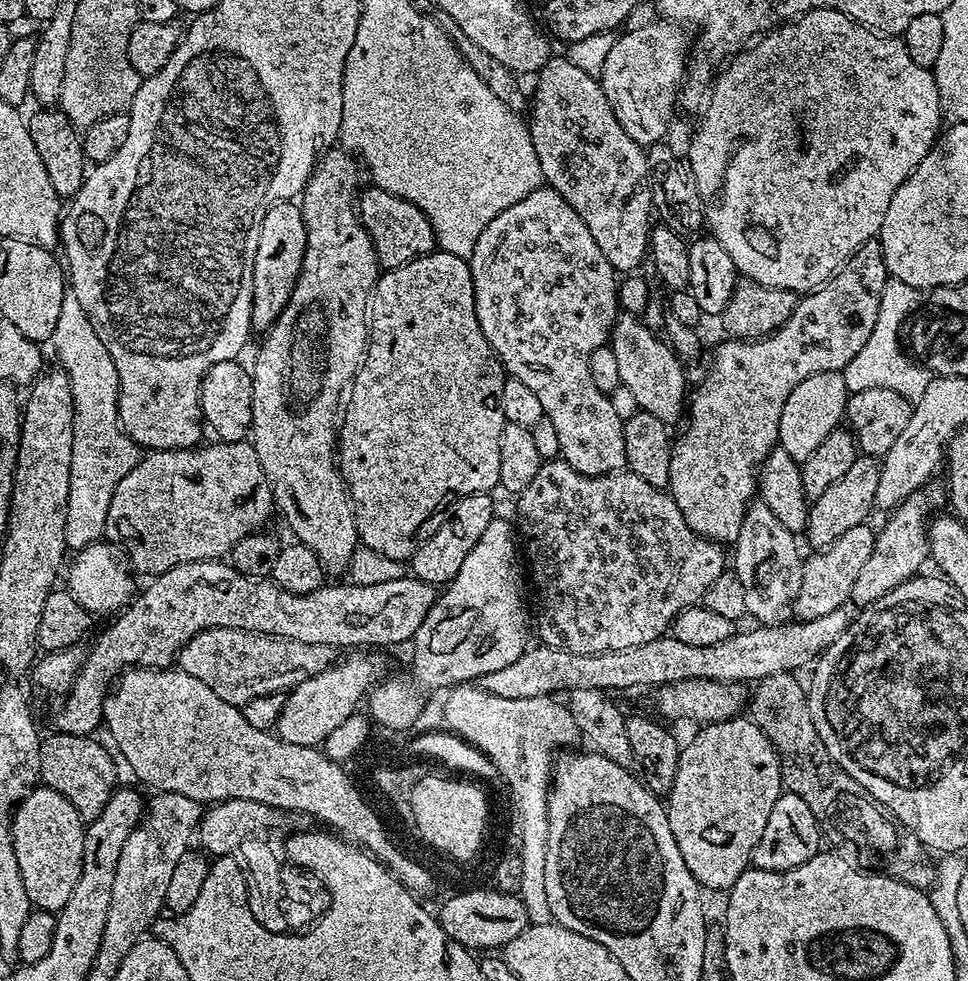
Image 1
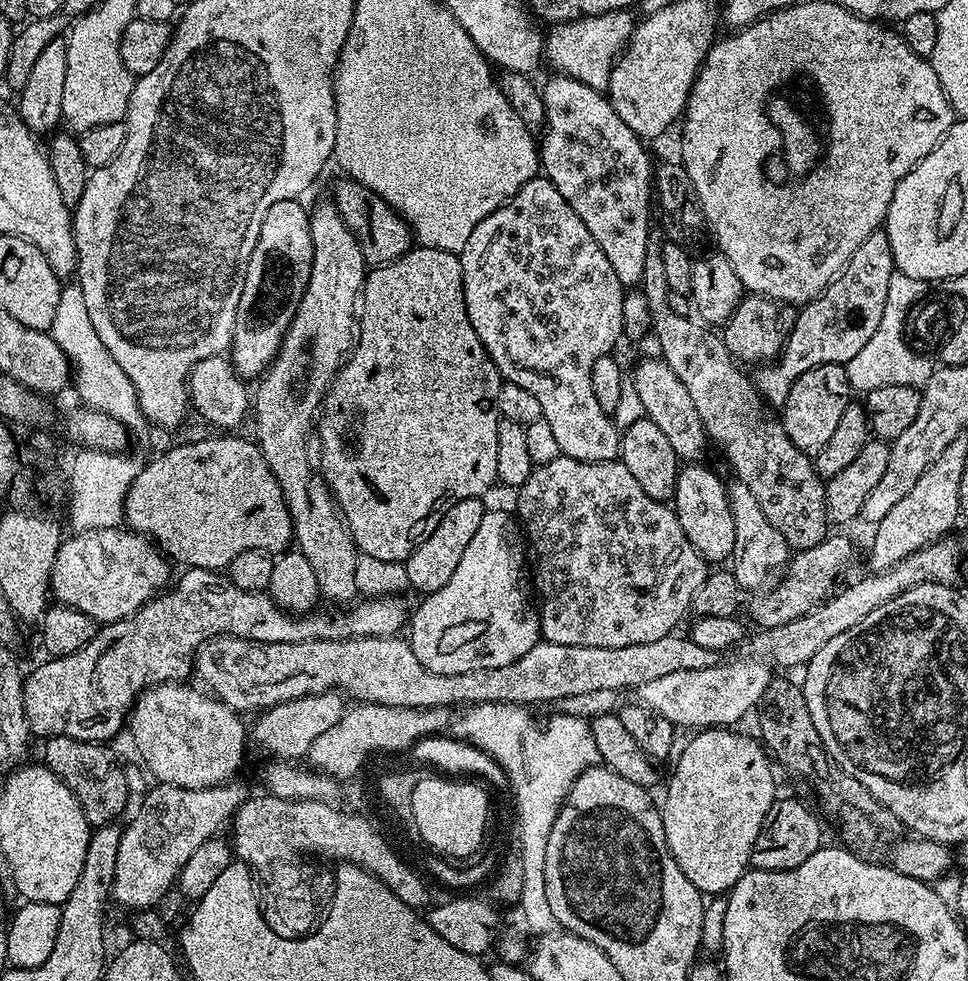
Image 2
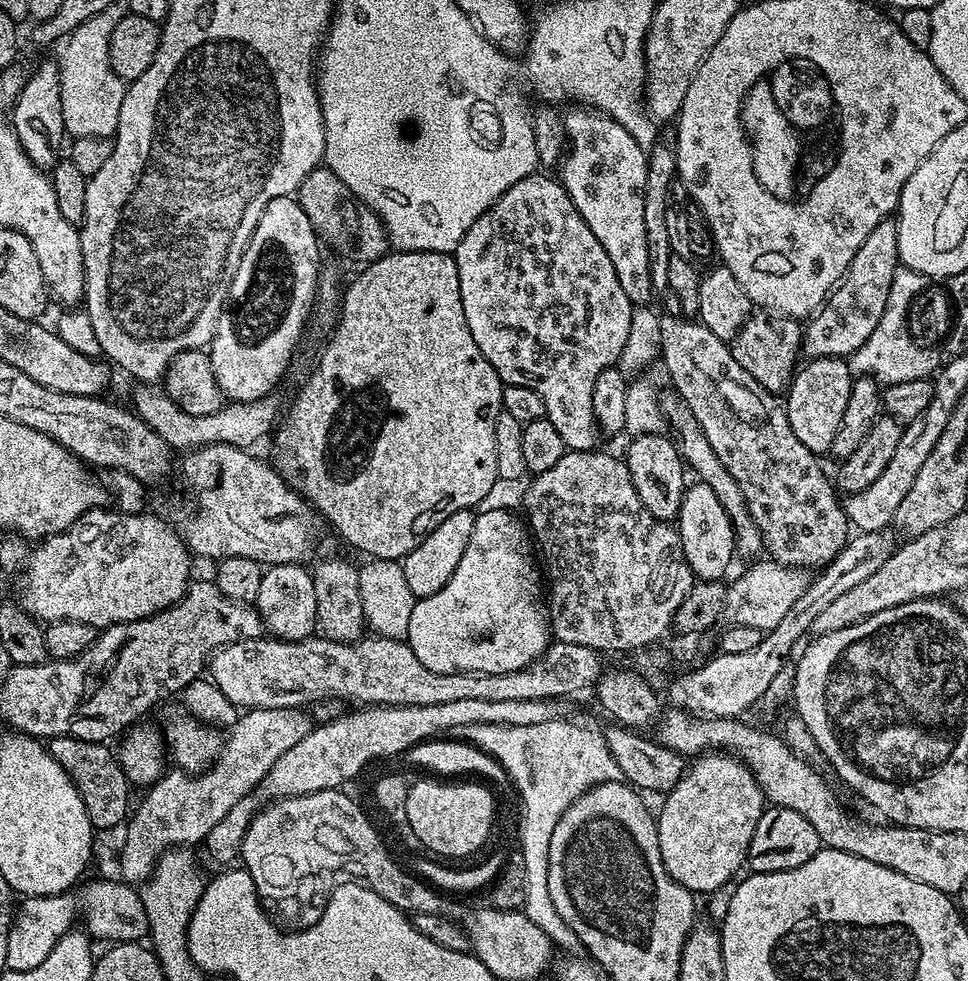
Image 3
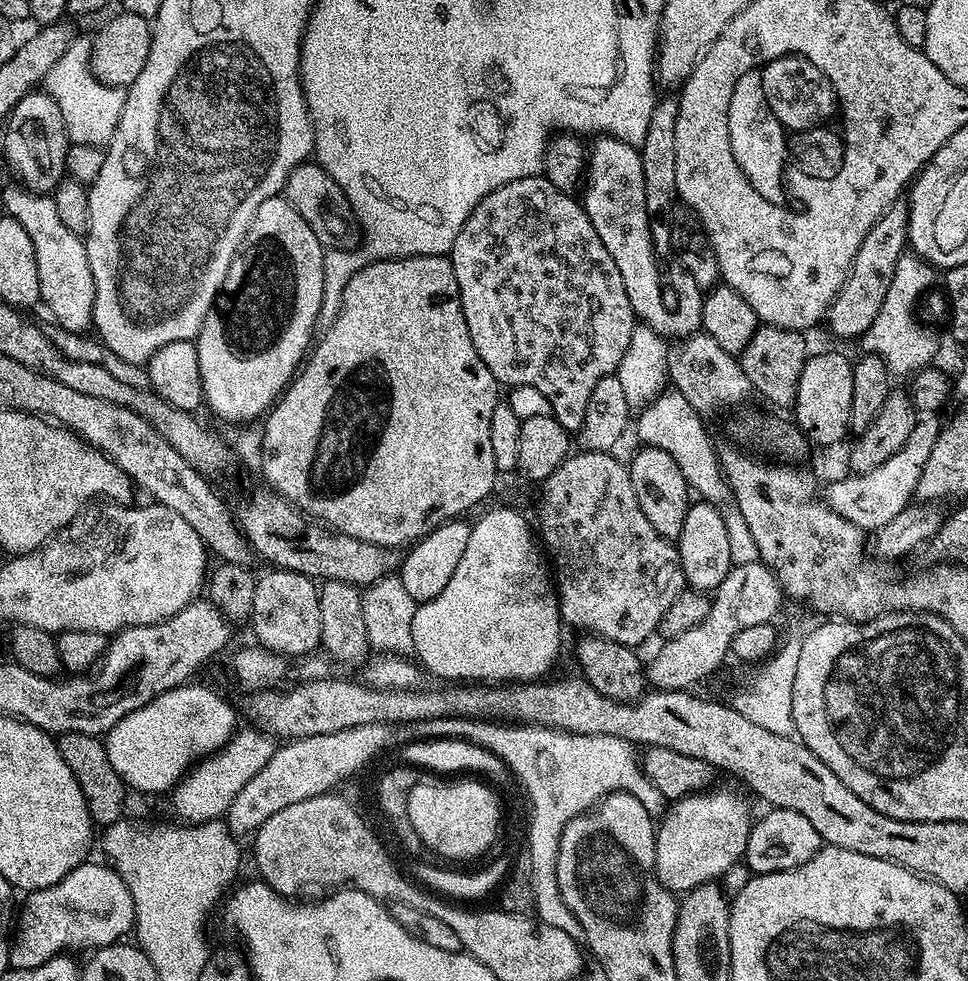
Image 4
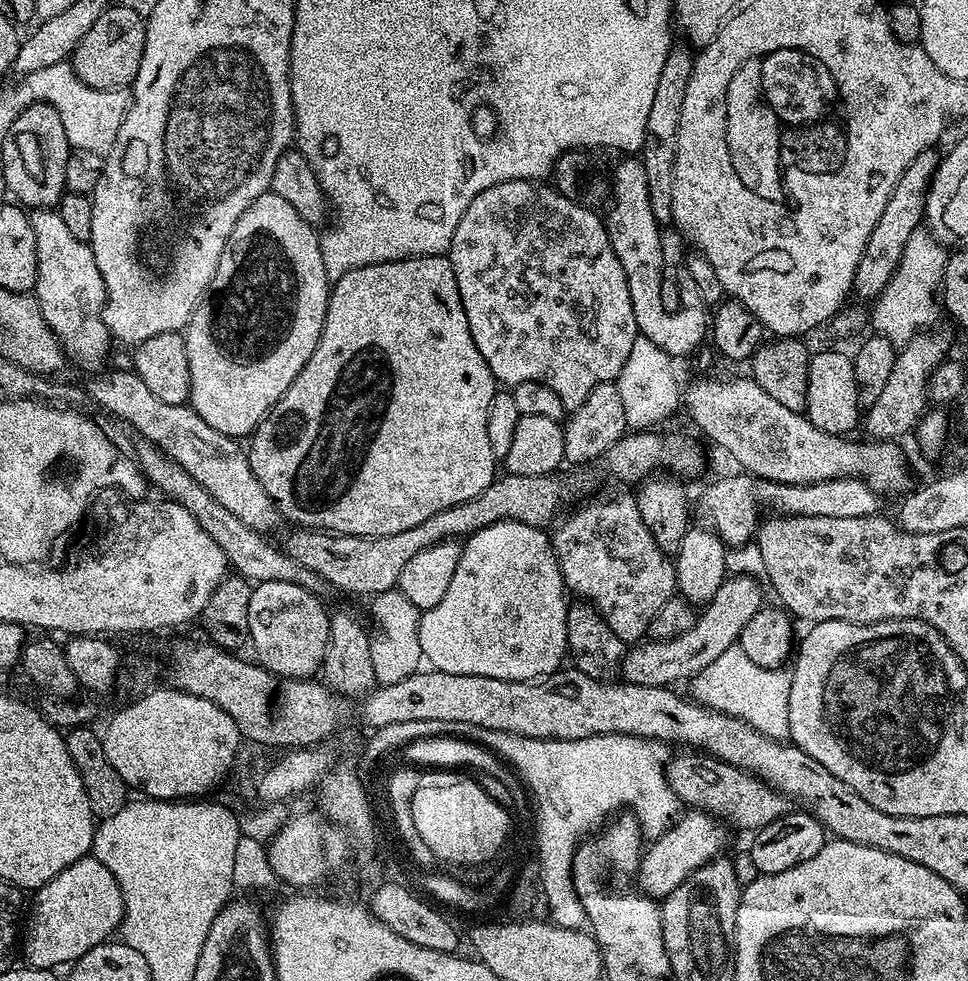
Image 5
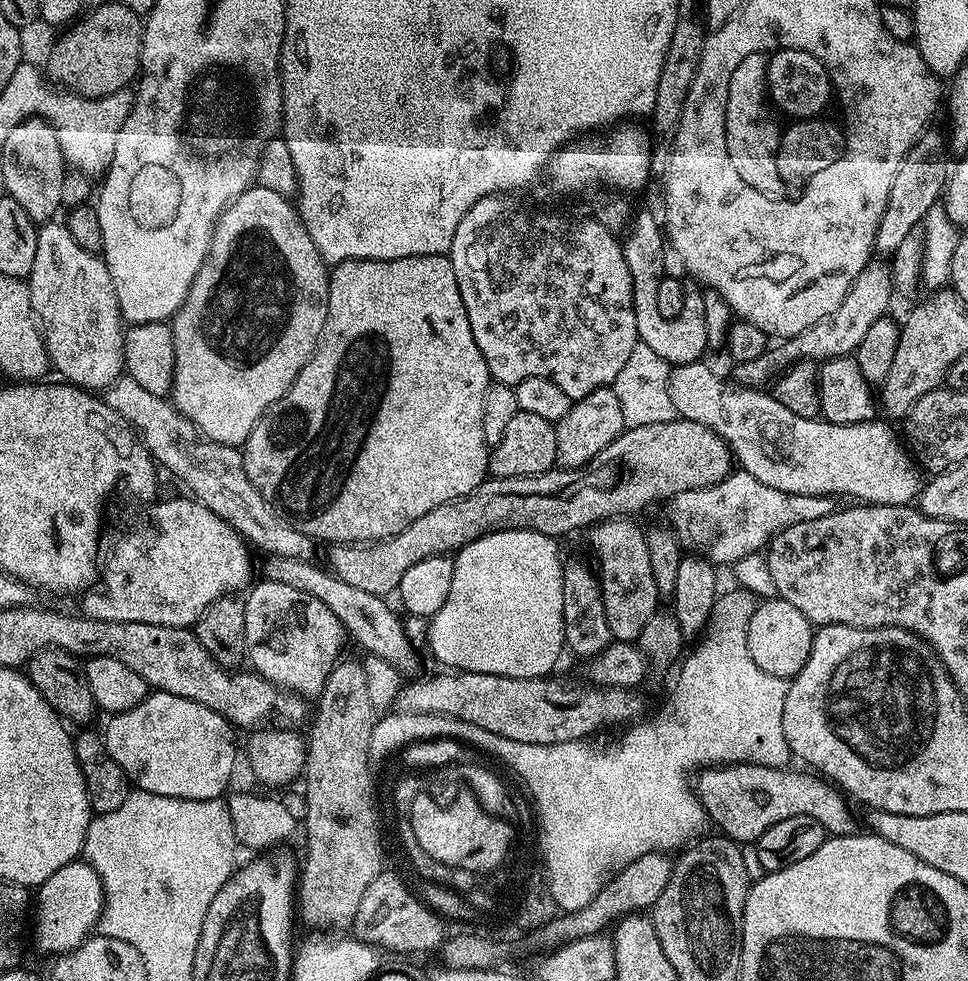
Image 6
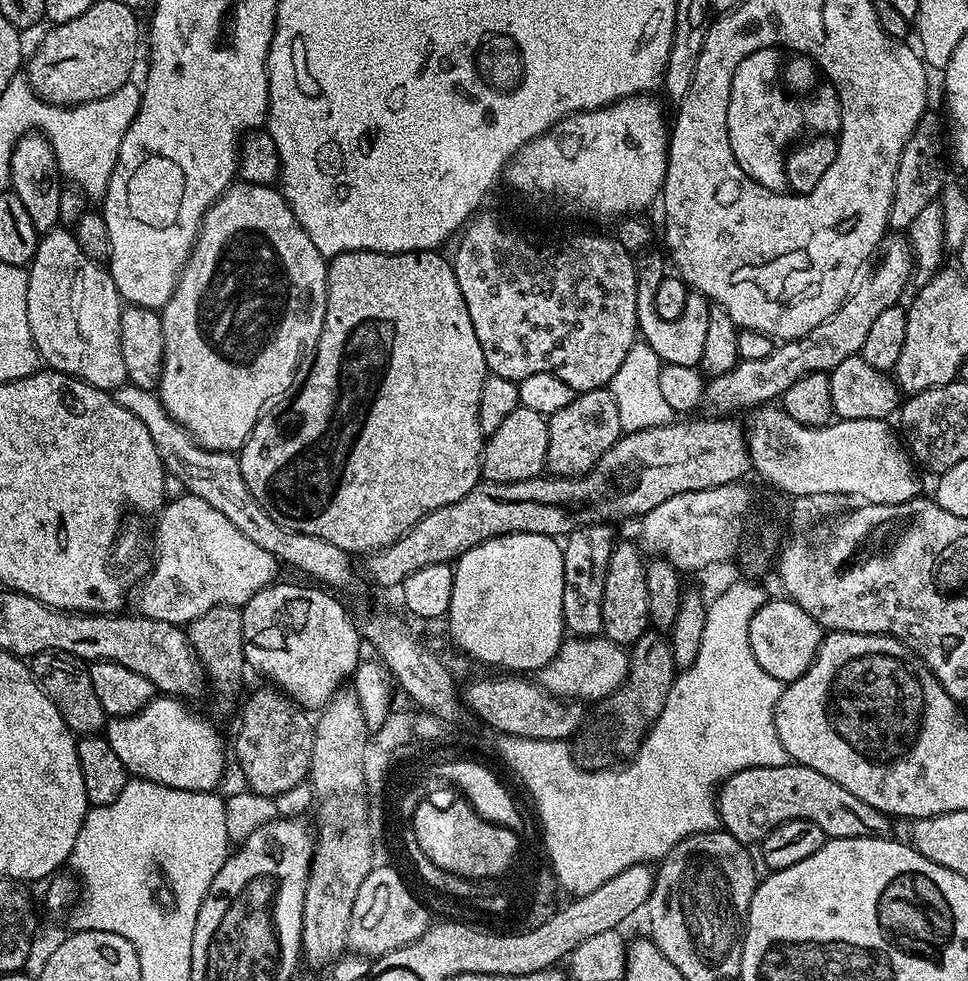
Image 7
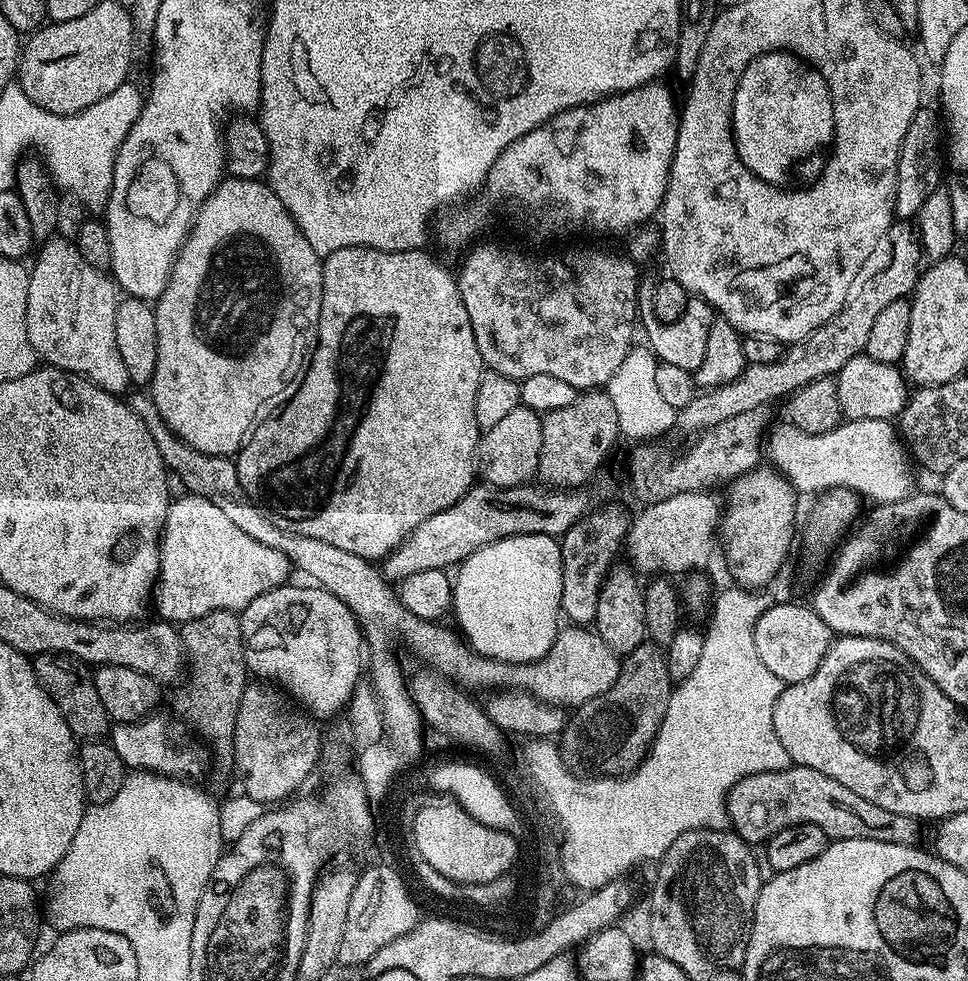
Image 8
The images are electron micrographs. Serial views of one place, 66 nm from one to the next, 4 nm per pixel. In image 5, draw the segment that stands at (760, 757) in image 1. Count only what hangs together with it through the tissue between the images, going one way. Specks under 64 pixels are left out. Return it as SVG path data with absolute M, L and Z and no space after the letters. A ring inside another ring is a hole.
M688 810L683 813L661 836L655 837L652 844L643 849L640 857L638 888L645 896L663 898L673 892L694 870L706 866L721 855L728 844L725 821L701 810Z

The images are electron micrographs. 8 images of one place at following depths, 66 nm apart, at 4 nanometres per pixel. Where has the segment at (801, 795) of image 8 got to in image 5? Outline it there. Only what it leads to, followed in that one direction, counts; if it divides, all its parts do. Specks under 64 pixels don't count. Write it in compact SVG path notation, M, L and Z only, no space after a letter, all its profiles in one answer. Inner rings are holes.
M673 755L664 769L668 788L674 790L681 805L709 813L727 822L733 829L736 827L759 830L789 811L789 797L781 794L777 788L770 787L765 780L743 772L741 768L730 766L714 756L688 755L692 756Z

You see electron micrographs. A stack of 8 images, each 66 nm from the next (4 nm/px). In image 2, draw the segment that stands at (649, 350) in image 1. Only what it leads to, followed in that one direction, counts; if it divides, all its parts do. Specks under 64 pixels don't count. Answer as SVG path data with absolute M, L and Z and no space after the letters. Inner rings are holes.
M654 358L642 361L632 378L640 394L645 417L658 425L681 461L697 461L701 457L699 455L703 452L705 444L706 446L708 444L704 423L698 415L698 410L695 409L694 402L690 399L690 392L686 390L686 386L682 385L678 376L670 370L663 359Z

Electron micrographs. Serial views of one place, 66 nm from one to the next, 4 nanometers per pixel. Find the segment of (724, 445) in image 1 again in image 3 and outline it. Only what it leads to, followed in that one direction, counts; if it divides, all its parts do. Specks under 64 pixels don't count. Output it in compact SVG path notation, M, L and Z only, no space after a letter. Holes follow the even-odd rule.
M889 218L878 222L866 242L858 246L858 254L850 262L844 279L832 289L828 299L816 309L804 328L802 352L805 357L852 356L874 334L878 321L882 318L882 310L886 310L886 298L890 298L890 282L894 282L894 274L898 267L898 230L895 219ZM701 482L687 485L678 515L678 531L684 560L690 566L693 577L696 580L723 581L732 564L732 556L737 555L736 536L726 510L710 486Z

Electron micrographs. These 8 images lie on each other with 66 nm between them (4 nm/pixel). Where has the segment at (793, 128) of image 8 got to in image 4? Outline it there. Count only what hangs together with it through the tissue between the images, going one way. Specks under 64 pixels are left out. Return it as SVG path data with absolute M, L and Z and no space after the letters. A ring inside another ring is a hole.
M740 72L732 82L732 90L726 104L726 138L730 158L734 168L740 172L744 182L762 194L762 200L780 200L782 194L778 190L778 172L780 164L774 164L774 140L776 140L776 124L768 110L764 108L764 100L760 100L760 86L756 74Z

